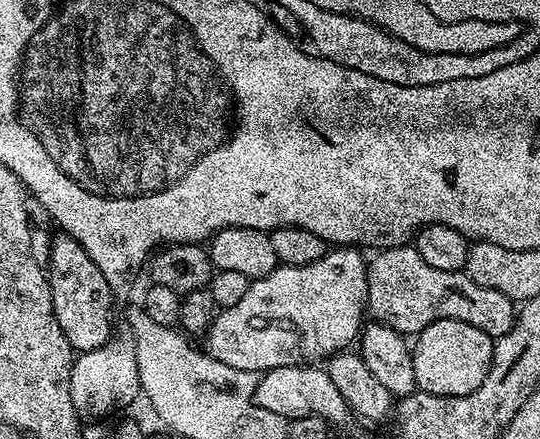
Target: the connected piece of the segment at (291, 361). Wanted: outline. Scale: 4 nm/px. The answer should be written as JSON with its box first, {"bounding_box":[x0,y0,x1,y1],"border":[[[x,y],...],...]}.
{"bounding_box":[205,247,368,375],"border":[[[335,247],[317,263],[305,267],[280,265],[269,275],[252,281],[244,297],[233,307],[219,309],[205,334],[205,352],[213,359],[241,371],[262,375],[268,369],[319,363],[342,353],[360,336],[367,307],[368,258],[352,247]]]}

